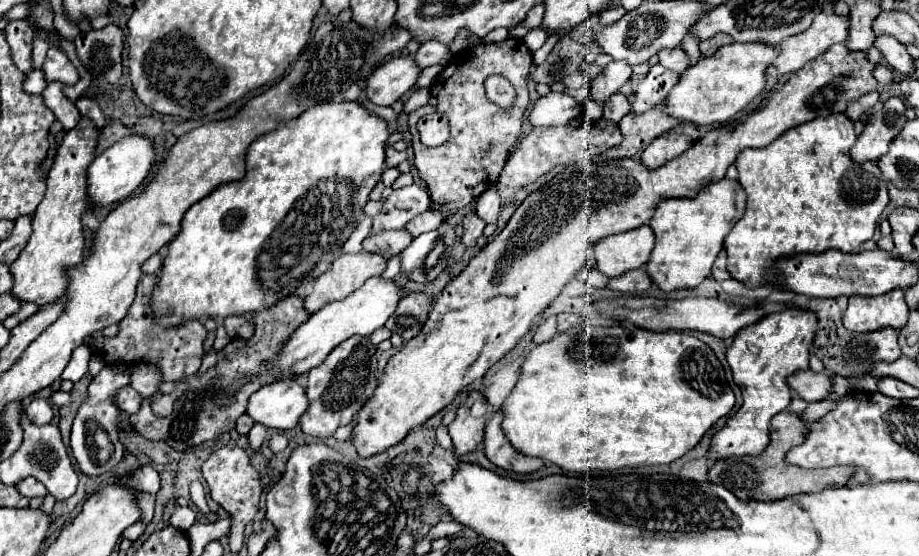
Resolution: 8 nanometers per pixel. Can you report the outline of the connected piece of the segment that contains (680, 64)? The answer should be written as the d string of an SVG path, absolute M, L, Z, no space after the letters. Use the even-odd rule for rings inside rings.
M670 48L670 50L660 50L658 60L664 68L674 70L674 72L684 72L688 68L688 58L682 48Z

